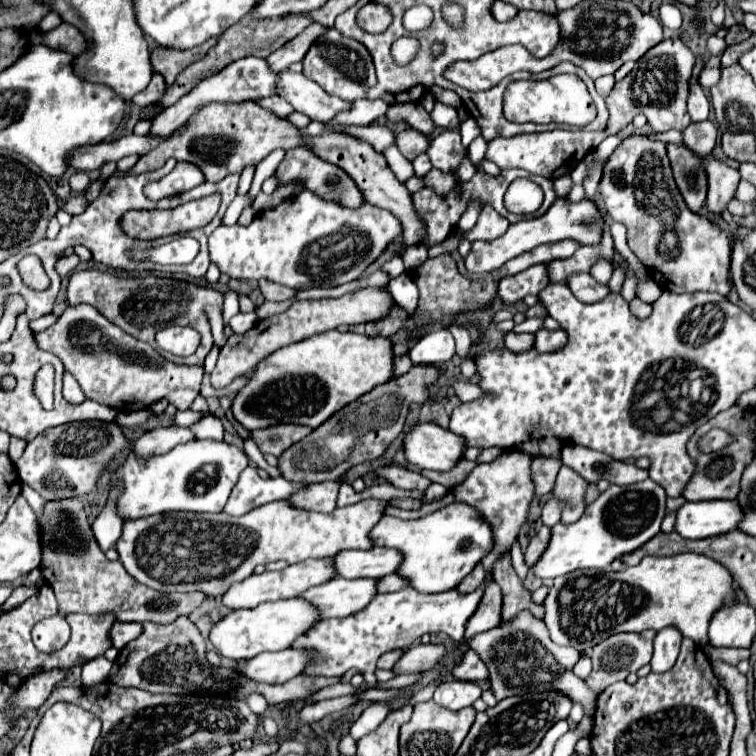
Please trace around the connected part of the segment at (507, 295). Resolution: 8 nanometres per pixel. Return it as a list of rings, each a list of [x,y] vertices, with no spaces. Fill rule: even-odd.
[[[535,264],[499,284],[497,296],[503,304],[521,302],[525,296],[537,296],[549,284],[549,270],[547,264]]]

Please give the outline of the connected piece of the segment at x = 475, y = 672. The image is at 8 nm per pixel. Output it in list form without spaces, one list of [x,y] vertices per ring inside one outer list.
[[[467,650],[461,658],[461,662],[457,662],[451,670],[451,676],[455,680],[469,680],[469,682],[479,682],[479,680],[487,680],[487,666],[483,664],[483,660],[479,660],[479,656],[473,650]]]

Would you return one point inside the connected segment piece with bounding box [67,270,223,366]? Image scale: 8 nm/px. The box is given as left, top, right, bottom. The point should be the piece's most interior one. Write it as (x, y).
(140, 306)

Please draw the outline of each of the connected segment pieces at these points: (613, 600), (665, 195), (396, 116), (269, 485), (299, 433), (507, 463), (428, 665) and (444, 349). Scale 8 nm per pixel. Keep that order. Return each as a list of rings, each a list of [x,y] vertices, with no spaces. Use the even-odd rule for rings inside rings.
[[[693,552],[675,556],[645,556],[637,566],[625,570],[575,570],[567,576],[555,578],[549,596],[545,598],[545,624],[551,632],[551,640],[561,646],[573,646],[577,650],[591,650],[607,636],[619,632],[643,632],[647,628],[659,632],[667,626],[675,626],[683,636],[695,640],[699,646],[707,646],[707,626],[715,610],[735,602],[733,578],[719,562]]]
[[[645,136],[625,138],[623,144],[607,158],[601,196],[605,200],[607,214],[615,222],[625,224],[629,248],[647,266],[663,290],[675,294],[711,290],[723,296],[731,292],[729,234],[709,216],[695,214],[687,208],[671,176],[663,142],[651,142]]]
[[[395,102],[389,106],[387,110],[387,120],[391,122],[403,122],[409,128],[415,128],[423,134],[431,134],[435,124],[431,124],[431,116],[427,114],[427,110],[419,104],[419,102]]]
[[[247,466],[240,474],[239,482],[233,488],[223,512],[231,516],[243,516],[253,508],[263,506],[265,502],[283,500],[299,488],[303,488],[303,484],[291,484],[289,480],[283,480],[283,476],[263,480],[257,474],[257,467]]]
[[[279,424],[279,426],[265,428],[265,430],[257,430],[257,432],[253,432],[251,438],[259,444],[263,454],[281,456],[287,446],[293,446],[295,442],[305,438],[309,432],[311,432],[311,428],[307,428],[307,426]]]
[[[503,452],[501,456],[497,456],[493,462],[489,464],[477,464],[473,468],[473,472],[465,478],[463,484],[451,488],[441,500],[437,502],[425,502],[419,510],[401,510],[401,508],[387,508],[385,514],[389,516],[395,516],[395,518],[403,518],[403,520],[409,520],[409,518],[421,518],[421,516],[427,516],[447,504],[453,504],[453,502],[465,502],[465,504],[471,504],[483,518],[485,522],[491,526],[491,532],[493,532],[493,548],[491,552],[481,560],[481,564],[487,568],[487,574],[491,574],[491,568],[495,564],[495,560],[507,552],[511,548],[511,544],[517,540],[517,534],[521,530],[521,526],[525,524],[527,520],[527,514],[529,514],[529,504],[535,496],[535,490],[533,490],[533,484],[531,484],[531,460],[527,454],[521,454],[521,452]]]
[[[417,644],[411,646],[401,658],[399,664],[395,664],[391,670],[395,674],[417,674],[425,672],[437,666],[445,656],[445,646],[433,646],[433,644]]]
[[[447,328],[425,334],[413,350],[409,350],[413,364],[445,364],[455,356],[455,340]]]

